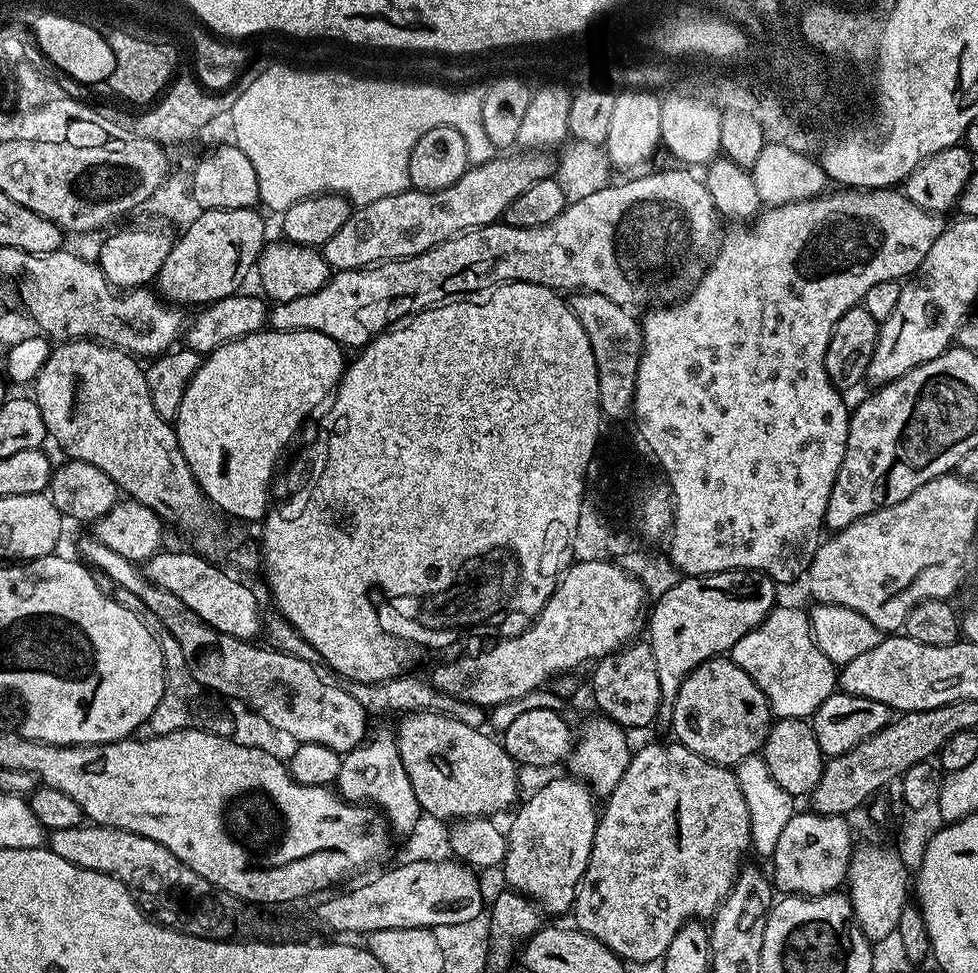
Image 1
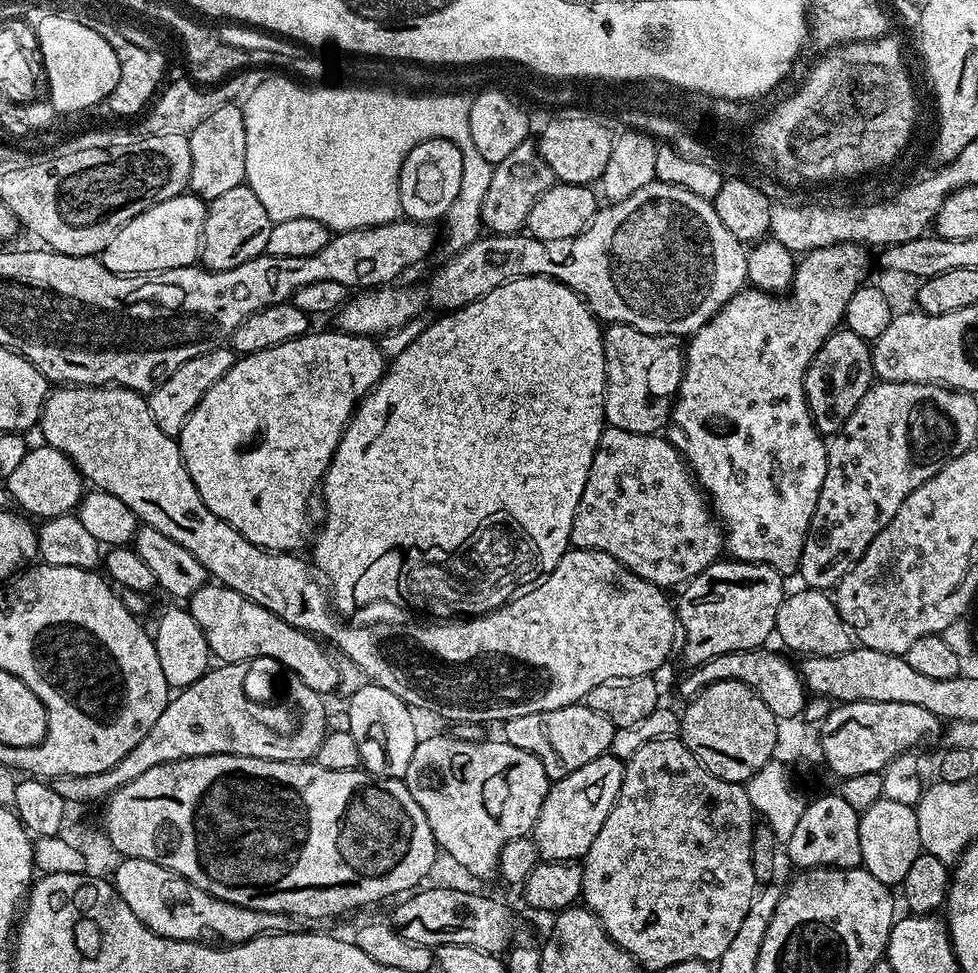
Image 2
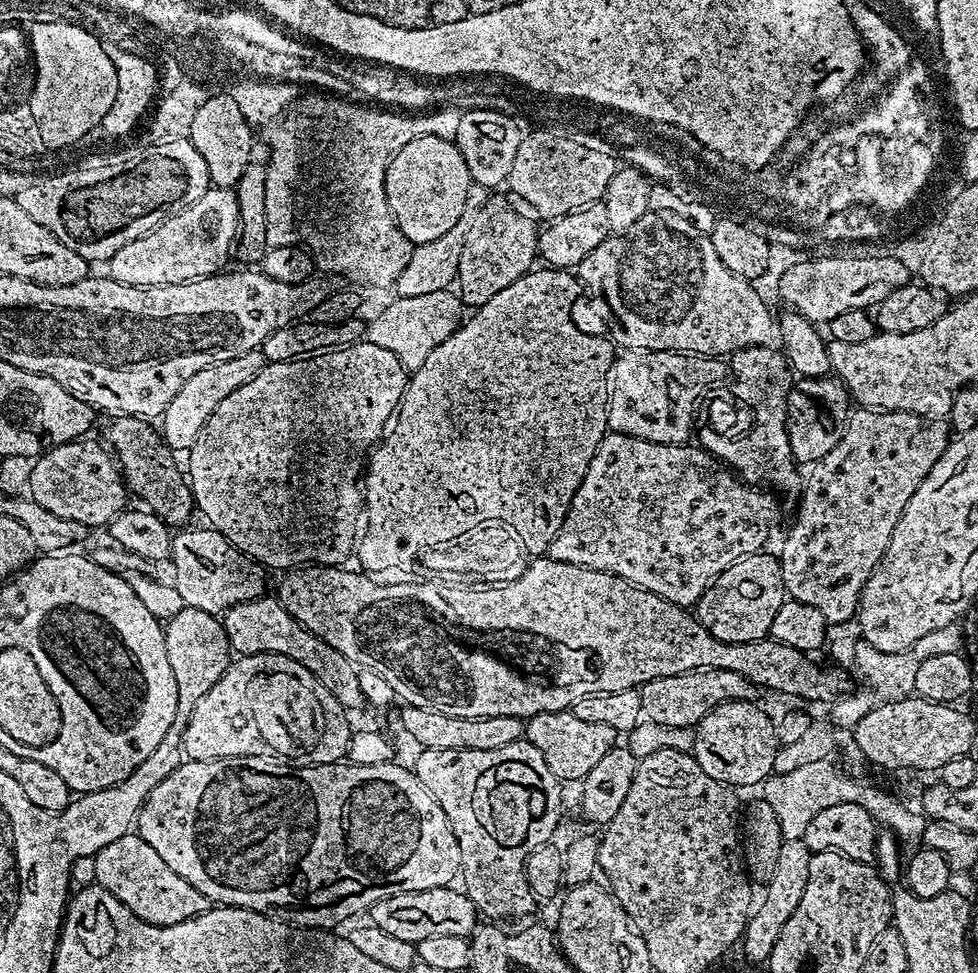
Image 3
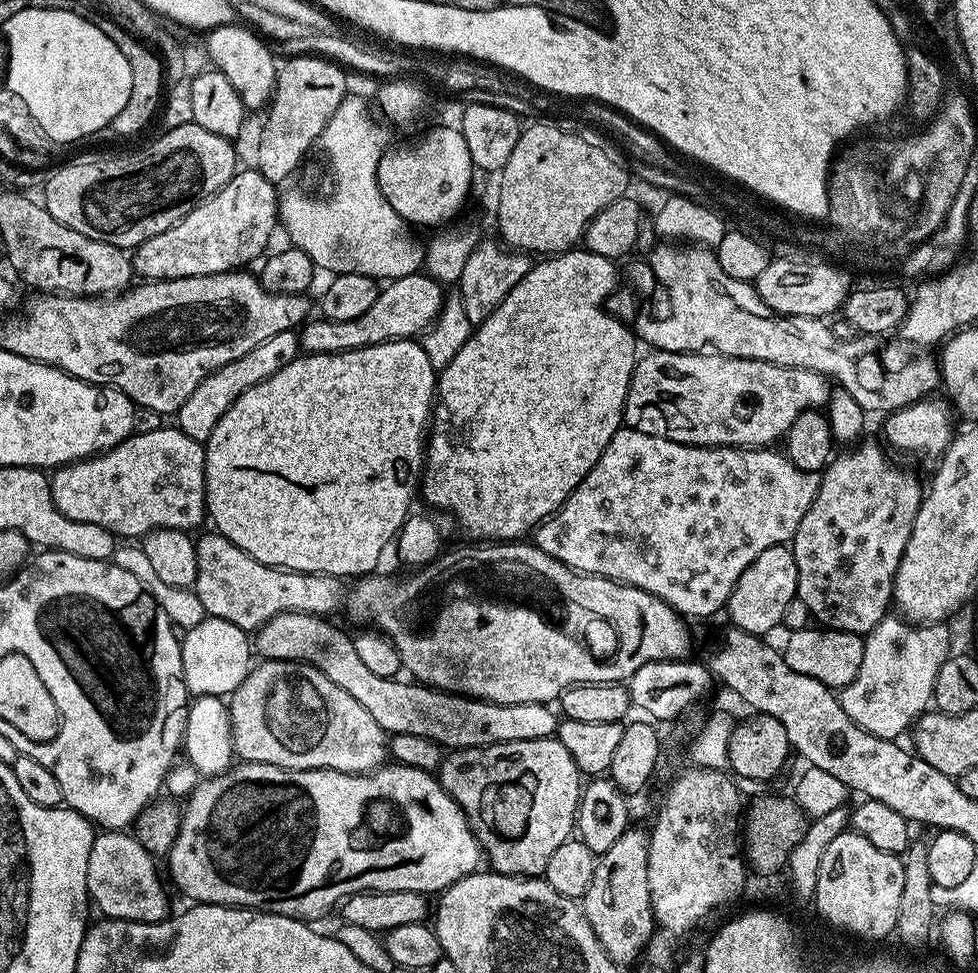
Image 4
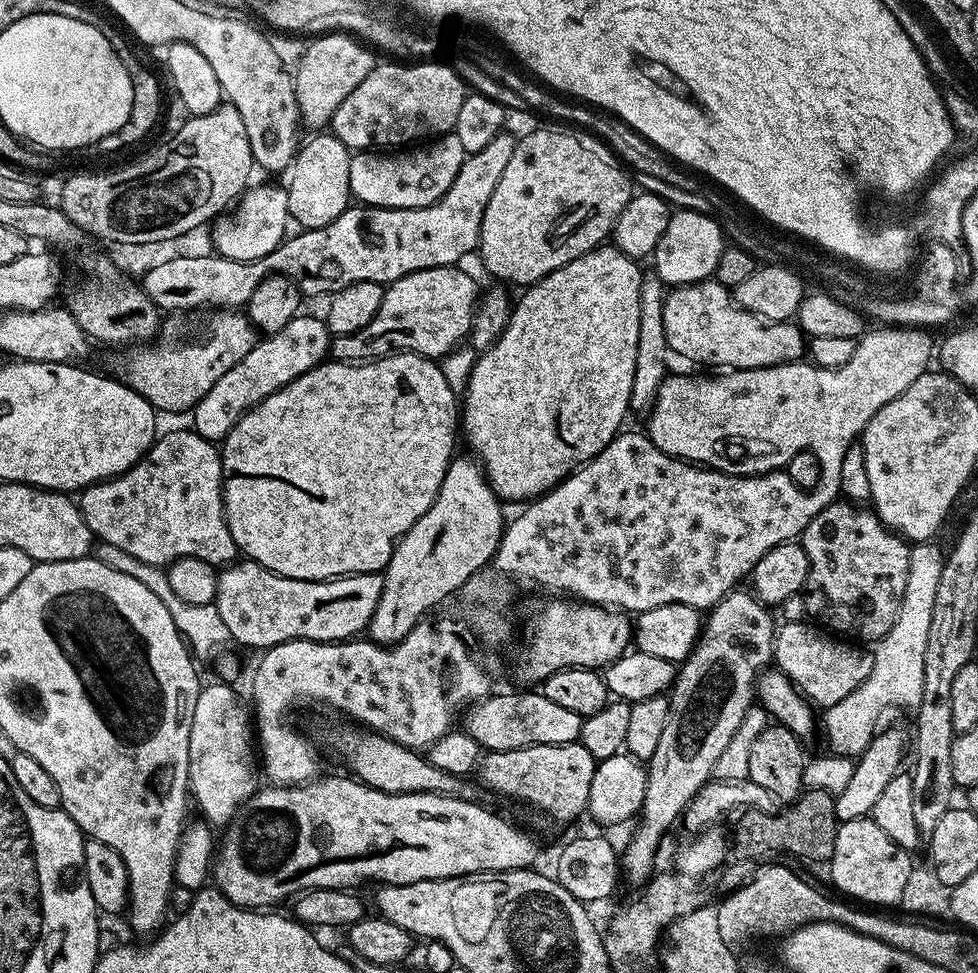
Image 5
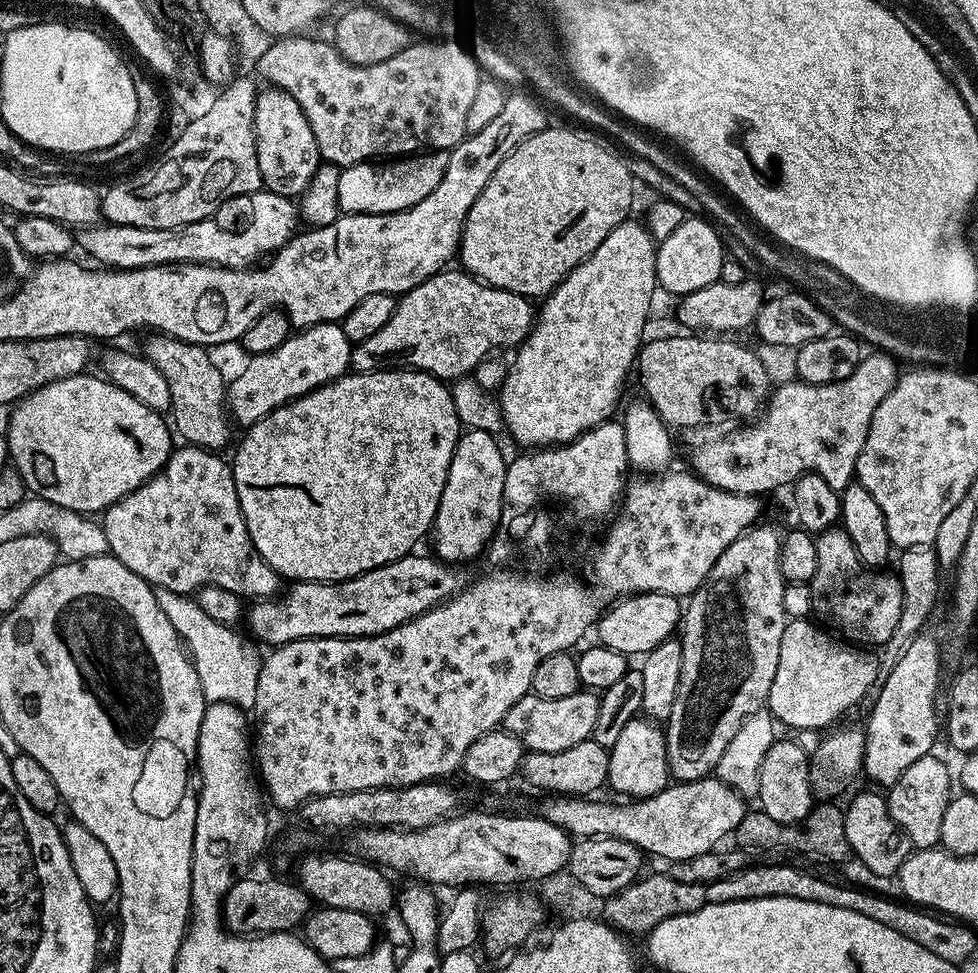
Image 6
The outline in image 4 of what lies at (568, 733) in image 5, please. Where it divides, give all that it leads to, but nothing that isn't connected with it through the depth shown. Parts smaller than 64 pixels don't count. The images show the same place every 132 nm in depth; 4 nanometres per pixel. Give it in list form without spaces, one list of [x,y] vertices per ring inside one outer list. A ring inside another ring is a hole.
[[[283,612],[255,629],[255,651],[266,660],[297,660],[299,664],[322,670],[330,682],[342,686],[350,698],[366,706],[370,718],[382,726],[385,734],[392,736],[419,734],[445,749],[459,750],[523,740],[547,740],[557,735],[558,716],[555,711],[551,712],[548,704],[518,702],[517,705],[500,705],[407,679],[379,677],[358,658],[355,639],[330,621],[323,616],[311,616],[309,612]]]

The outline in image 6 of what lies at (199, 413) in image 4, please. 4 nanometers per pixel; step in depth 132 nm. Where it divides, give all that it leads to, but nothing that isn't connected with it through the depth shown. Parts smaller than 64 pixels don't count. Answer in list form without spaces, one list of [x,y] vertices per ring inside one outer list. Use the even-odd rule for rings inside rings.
[[[339,323],[315,324],[293,331],[288,340],[278,346],[278,350],[251,357],[247,361],[249,364],[233,380],[231,377],[226,388],[231,419],[241,426],[256,424],[266,414],[278,410],[278,406],[289,404],[299,396],[337,380],[349,371],[352,346]]]

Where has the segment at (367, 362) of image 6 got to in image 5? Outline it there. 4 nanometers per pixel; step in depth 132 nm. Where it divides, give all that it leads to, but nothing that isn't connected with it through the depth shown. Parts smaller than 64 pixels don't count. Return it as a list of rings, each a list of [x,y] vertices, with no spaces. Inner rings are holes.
[[[453,266],[418,270],[387,285],[382,306],[378,314],[370,318],[367,326],[362,326],[362,330],[354,330],[354,334],[331,337],[331,359],[338,360],[341,364],[362,364],[369,360],[381,360],[383,356],[391,356],[393,352],[413,352],[429,358],[443,358],[447,352],[453,352],[454,349],[461,347],[467,341],[469,332],[472,331],[472,315],[476,312],[478,303],[476,280],[462,269],[463,267]]]

